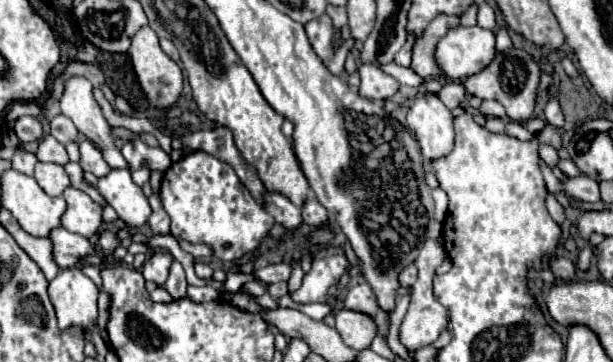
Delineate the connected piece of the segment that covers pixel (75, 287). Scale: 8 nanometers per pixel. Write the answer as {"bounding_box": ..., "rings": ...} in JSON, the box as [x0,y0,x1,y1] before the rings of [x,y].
{"bounding_box":[48,268,98,332],"rings":[[[80,268],[61,270],[48,286],[50,300],[56,308],[58,326],[82,326],[86,332],[94,326],[98,318],[98,288]]]}

